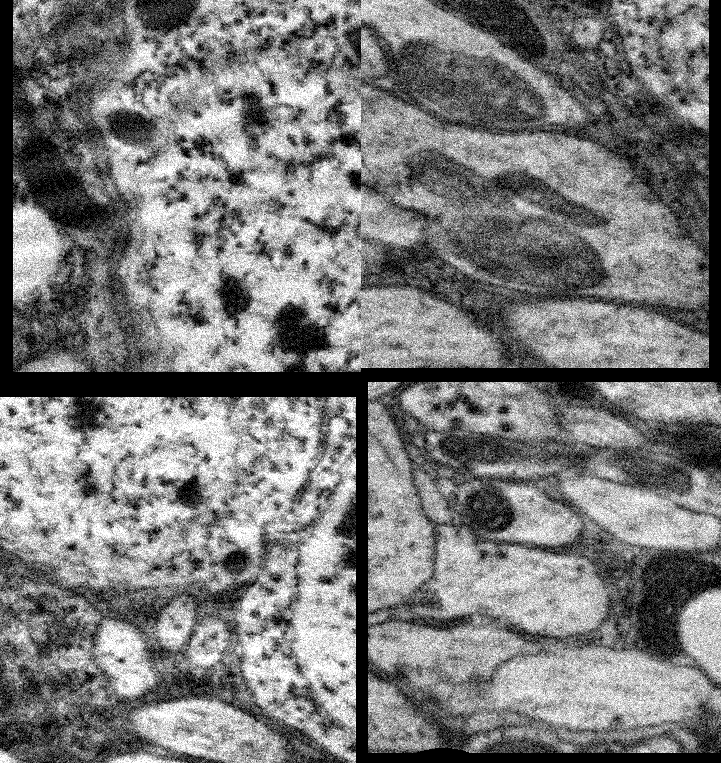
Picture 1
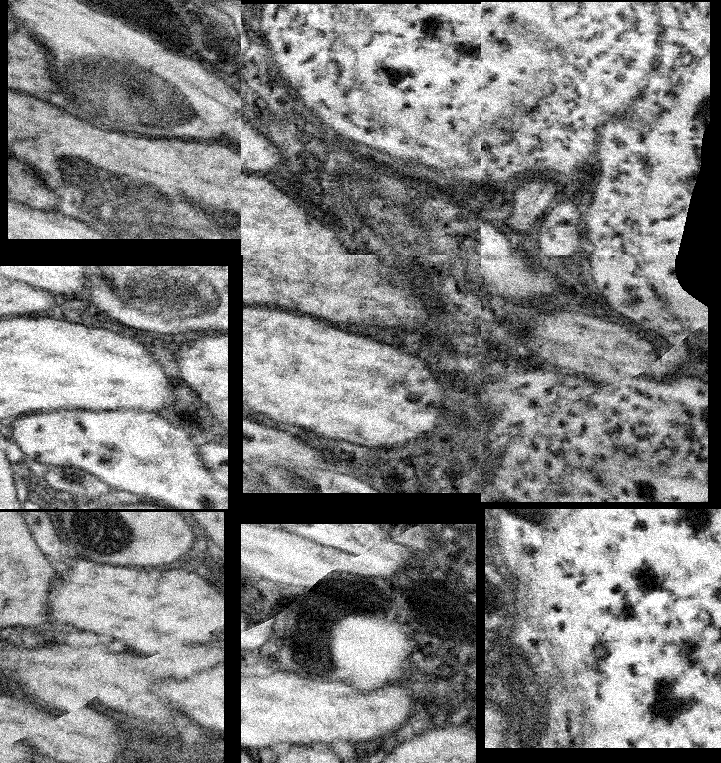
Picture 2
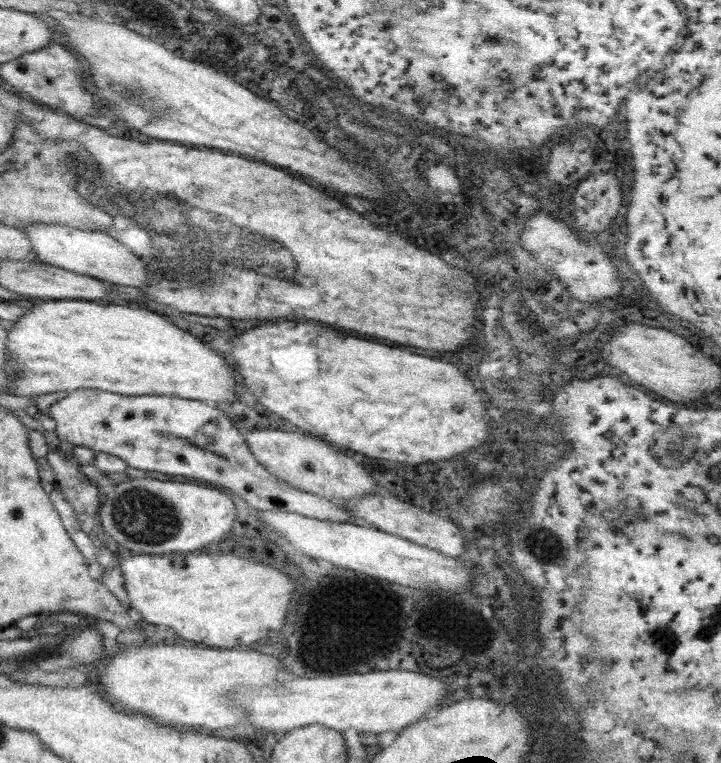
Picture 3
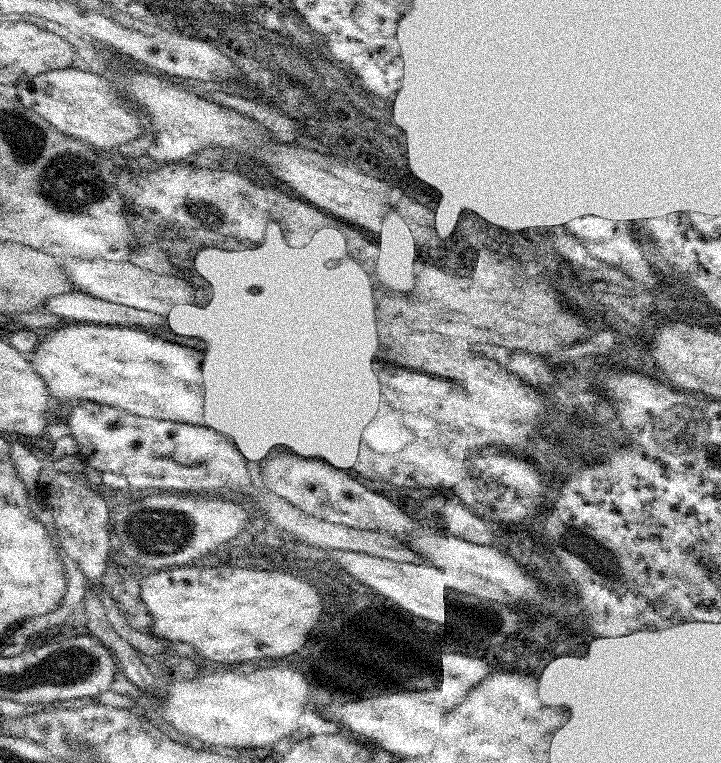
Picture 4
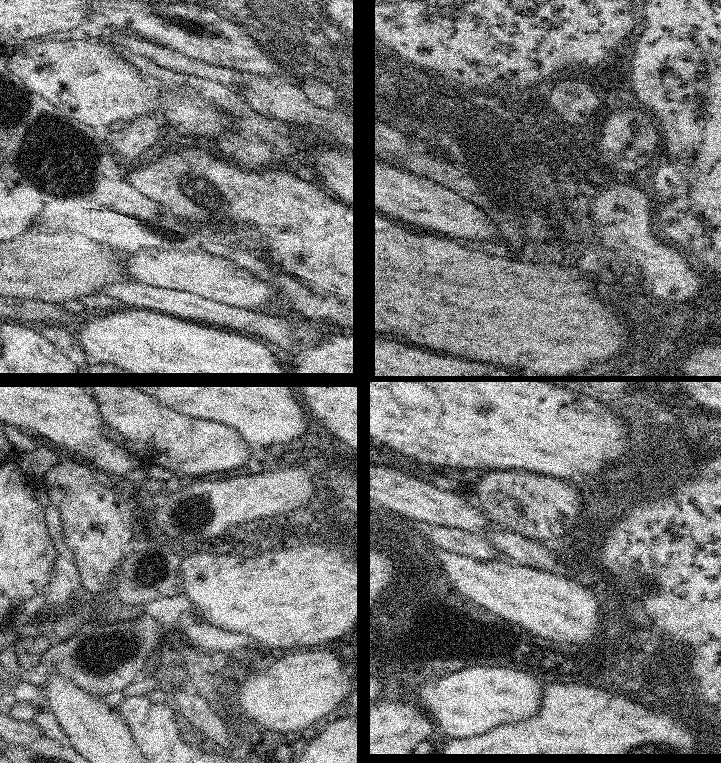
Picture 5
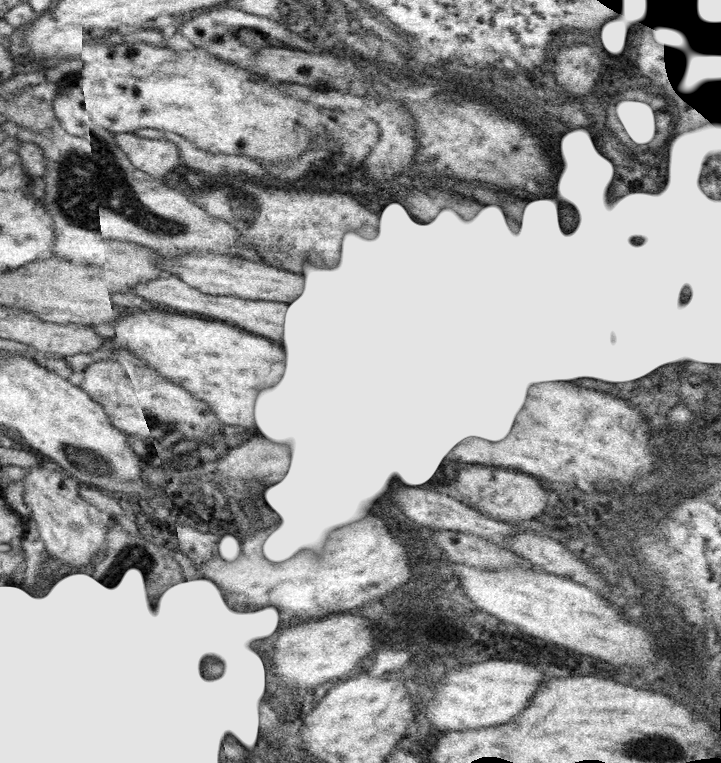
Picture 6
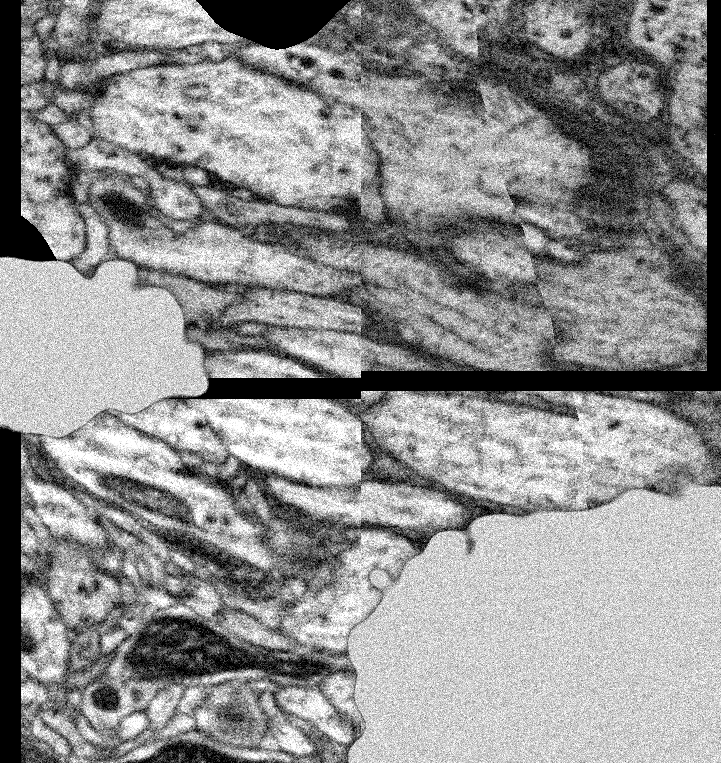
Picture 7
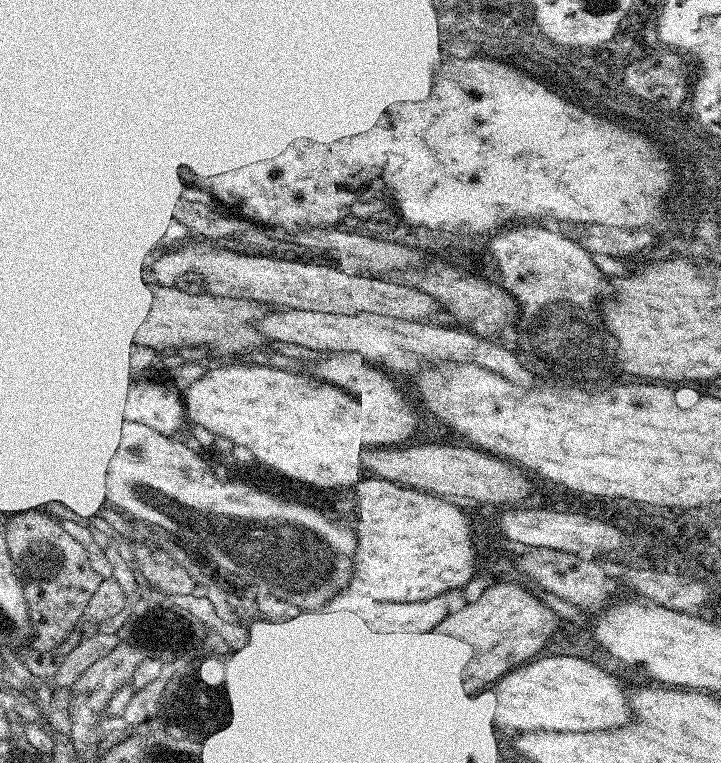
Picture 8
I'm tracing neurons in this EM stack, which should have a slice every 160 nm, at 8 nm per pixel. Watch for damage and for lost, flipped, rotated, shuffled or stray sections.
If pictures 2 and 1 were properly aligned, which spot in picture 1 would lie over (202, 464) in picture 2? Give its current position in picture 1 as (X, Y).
(596, 434)

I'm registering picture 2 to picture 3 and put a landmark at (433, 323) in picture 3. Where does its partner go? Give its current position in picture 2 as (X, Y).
(421, 315)

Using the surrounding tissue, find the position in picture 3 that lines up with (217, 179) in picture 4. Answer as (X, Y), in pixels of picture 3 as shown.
(220, 161)

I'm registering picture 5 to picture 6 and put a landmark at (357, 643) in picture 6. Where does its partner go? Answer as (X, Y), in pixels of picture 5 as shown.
(386, 653)

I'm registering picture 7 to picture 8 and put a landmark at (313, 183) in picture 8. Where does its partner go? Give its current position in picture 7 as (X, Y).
(336, 174)

